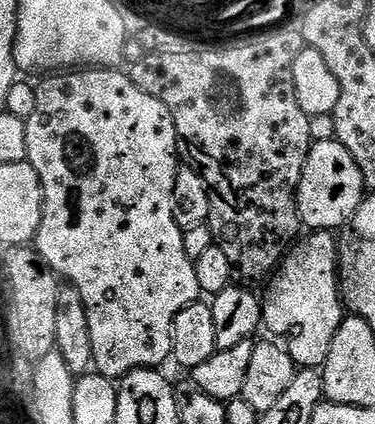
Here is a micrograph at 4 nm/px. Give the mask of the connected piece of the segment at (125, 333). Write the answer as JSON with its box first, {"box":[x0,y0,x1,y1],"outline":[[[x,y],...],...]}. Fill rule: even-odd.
{"box":[25,67,202,379],"outline":[[[85,67],[80,71],[61,71],[49,75],[42,85],[36,86],[35,112],[25,122],[27,127],[27,159],[41,180],[43,187],[43,211],[39,231],[35,238],[35,248],[46,265],[64,279],[83,299],[83,307],[87,311],[87,328],[91,330],[91,351],[93,352],[93,369],[101,376],[120,379],[136,369],[157,369],[173,356],[171,343],[171,327],[175,315],[183,311],[192,301],[202,296],[199,279],[195,279],[193,261],[187,255],[187,247],[183,247],[184,232],[175,223],[173,196],[175,195],[175,175],[179,168],[179,138],[175,131],[175,123],[171,119],[171,111],[155,95],[147,95],[133,82],[128,72],[120,73],[120,68],[103,69]]]}

